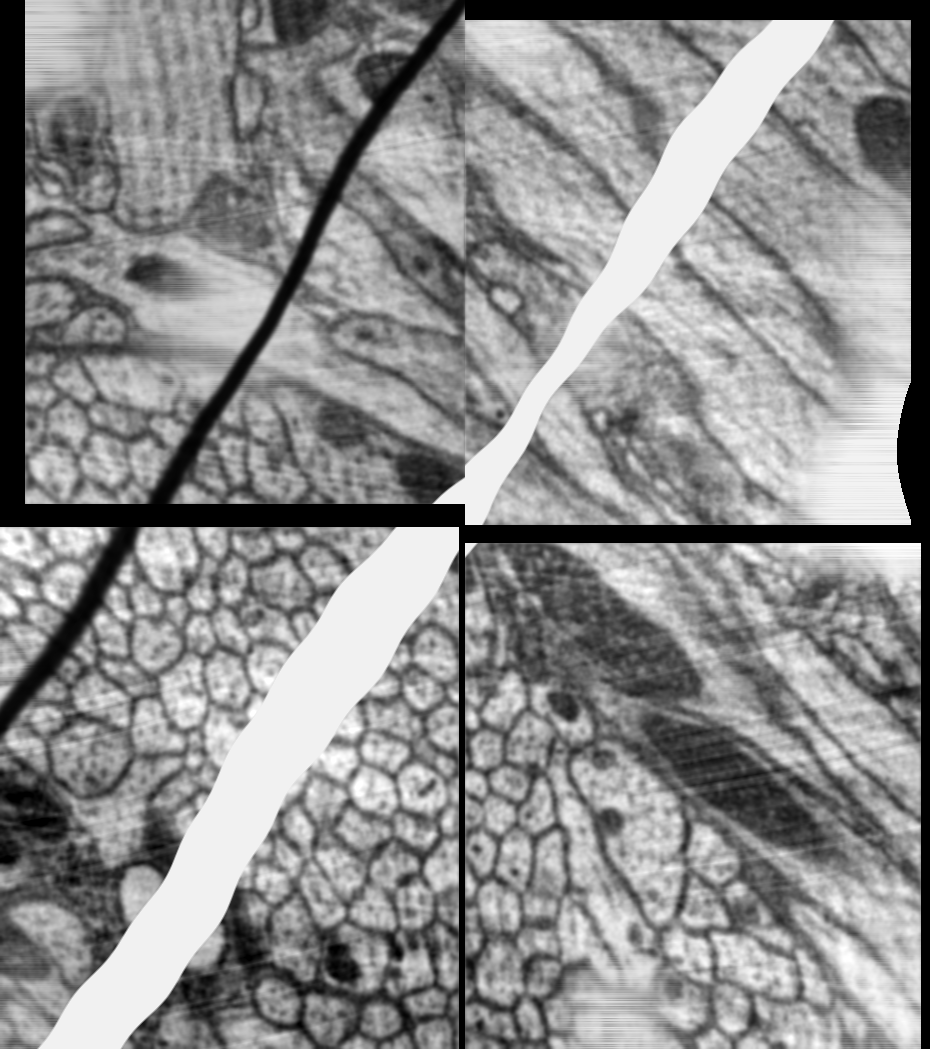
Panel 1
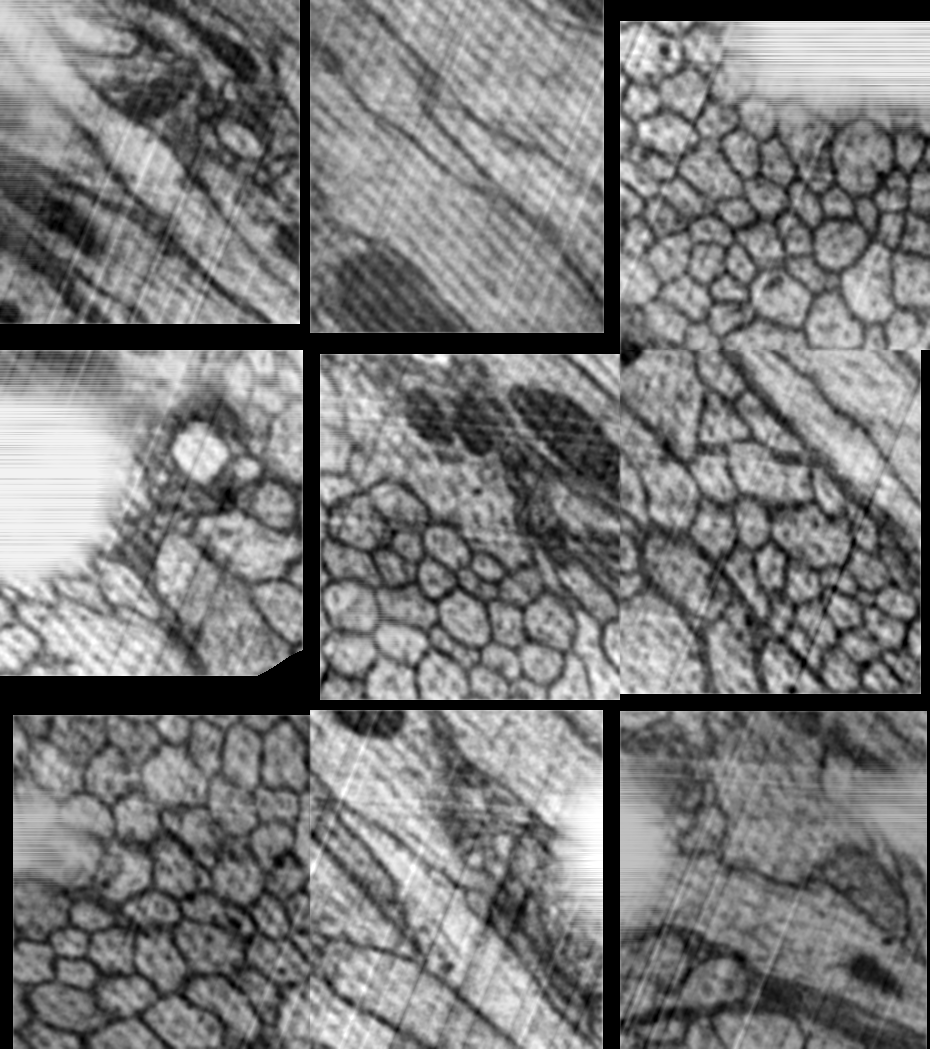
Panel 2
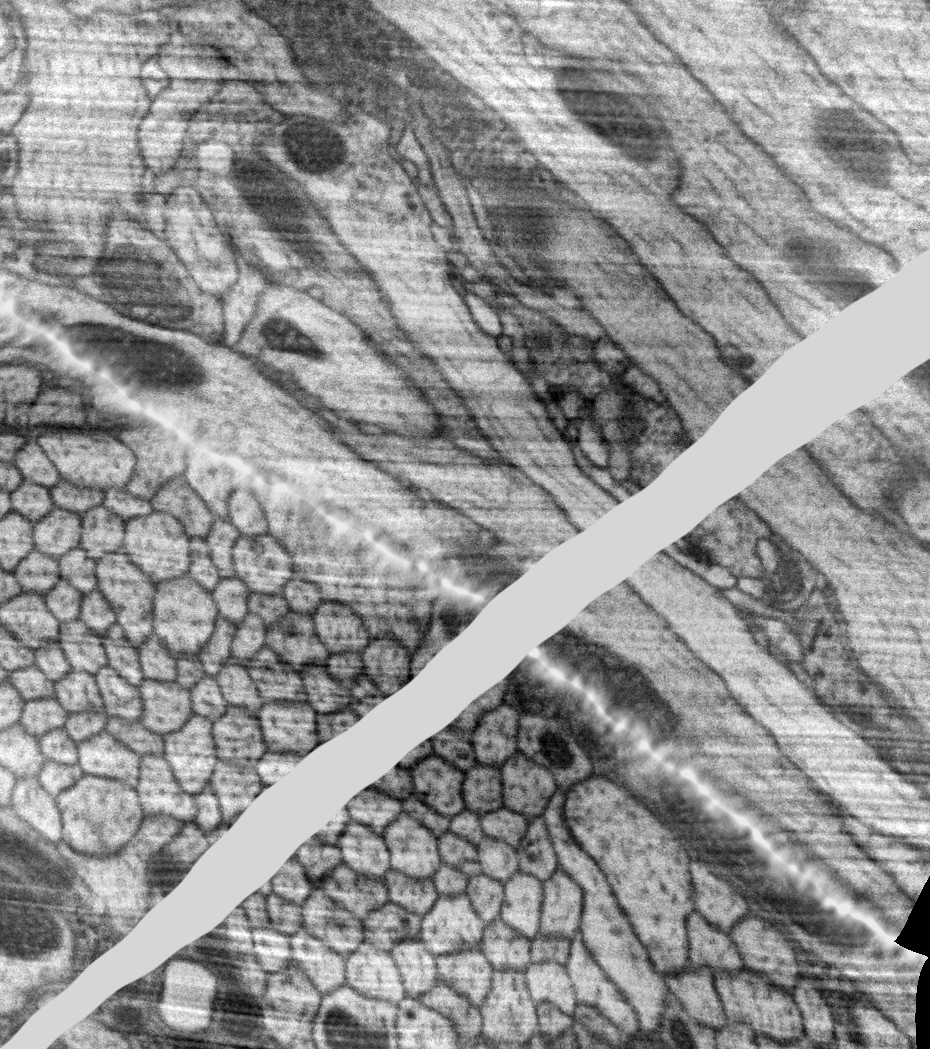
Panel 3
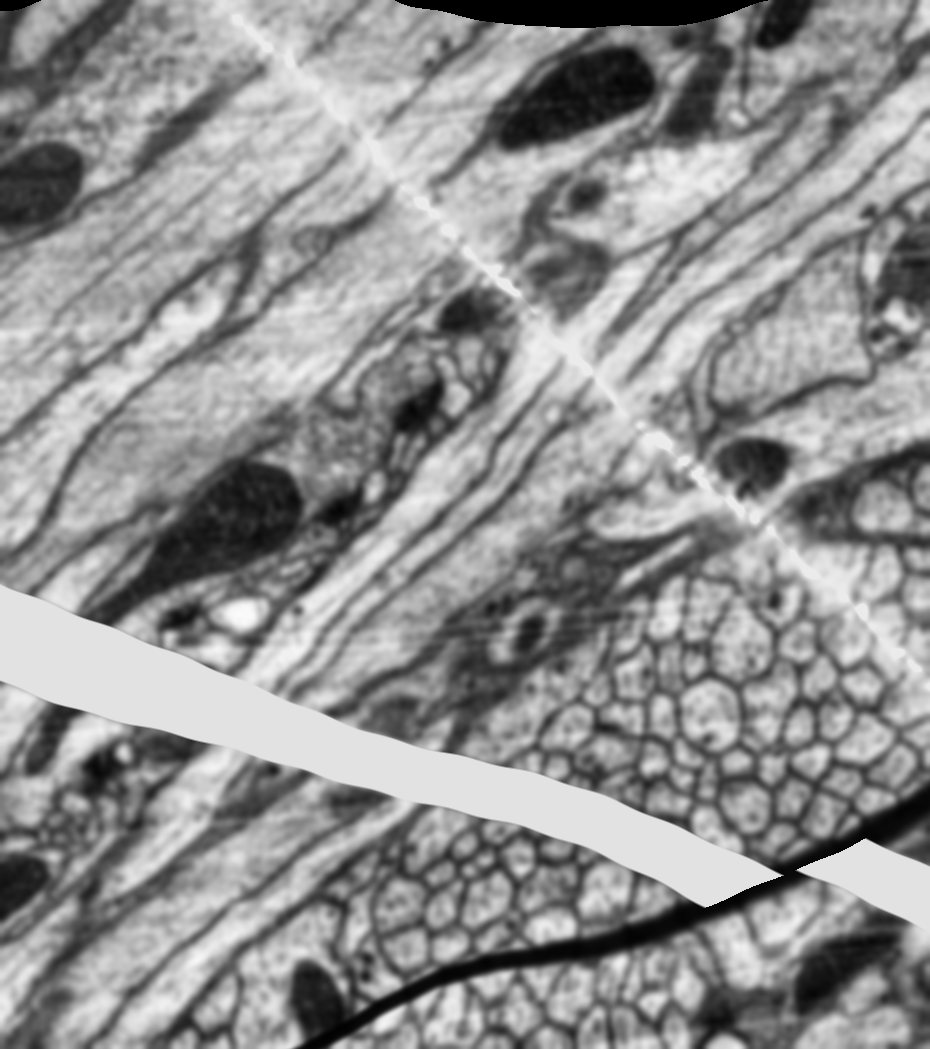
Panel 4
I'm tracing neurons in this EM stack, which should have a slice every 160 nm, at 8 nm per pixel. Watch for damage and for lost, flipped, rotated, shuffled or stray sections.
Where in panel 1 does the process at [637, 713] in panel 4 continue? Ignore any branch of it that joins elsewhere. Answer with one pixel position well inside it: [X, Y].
[258, 548]

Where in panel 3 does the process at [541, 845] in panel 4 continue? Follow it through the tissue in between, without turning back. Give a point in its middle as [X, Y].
[328, 697]

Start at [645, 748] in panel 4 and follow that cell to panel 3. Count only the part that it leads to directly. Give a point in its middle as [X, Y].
[250, 636]

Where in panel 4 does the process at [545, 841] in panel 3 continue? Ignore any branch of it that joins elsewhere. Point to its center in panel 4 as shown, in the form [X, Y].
[374, 979]

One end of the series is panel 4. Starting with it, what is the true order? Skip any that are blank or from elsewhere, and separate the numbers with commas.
4, 2, 1, 3

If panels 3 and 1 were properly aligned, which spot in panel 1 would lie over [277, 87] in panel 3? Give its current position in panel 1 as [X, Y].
[361, 20]

